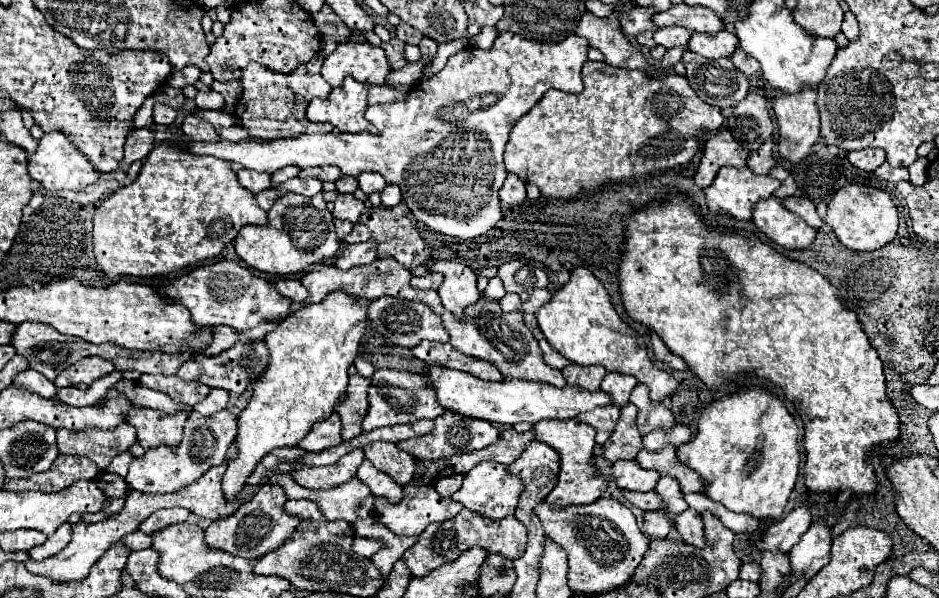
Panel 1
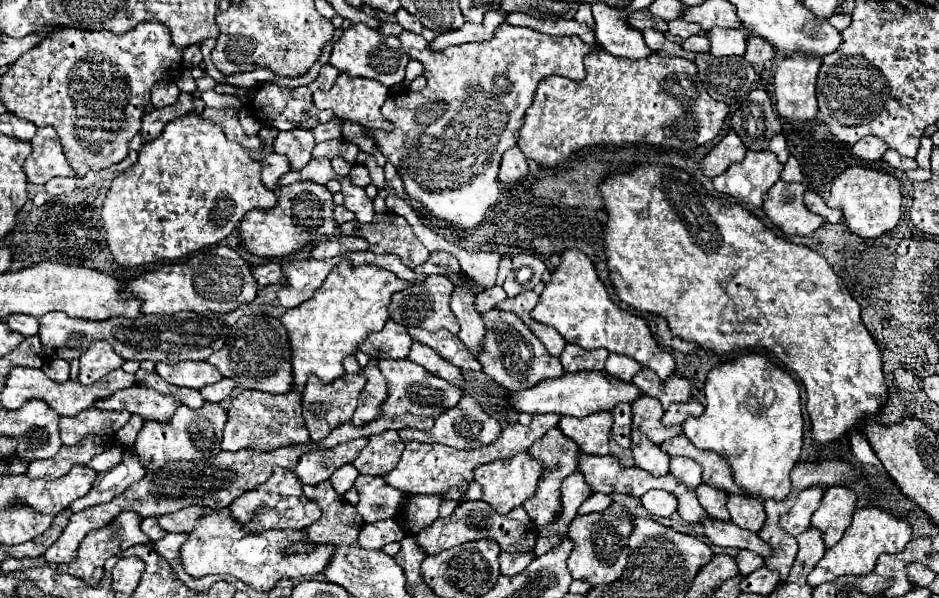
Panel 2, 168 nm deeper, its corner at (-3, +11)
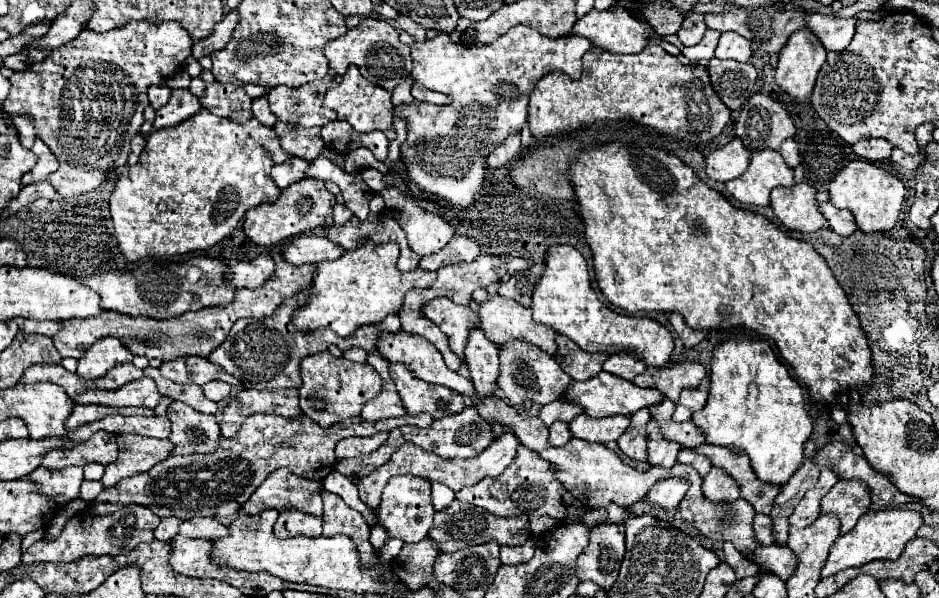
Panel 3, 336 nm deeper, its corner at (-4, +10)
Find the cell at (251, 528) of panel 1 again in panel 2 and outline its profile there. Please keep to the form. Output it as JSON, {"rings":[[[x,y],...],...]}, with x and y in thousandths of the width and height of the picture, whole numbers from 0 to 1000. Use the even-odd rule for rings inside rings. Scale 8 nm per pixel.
{"rings":[[[294,781],[285,808],[256,828],[253,838],[247,838],[243,851],[264,891],[279,891],[283,885],[326,885],[326,878],[341,865],[341,848],[322,824],[322,808],[313,788],[302,781]]]}

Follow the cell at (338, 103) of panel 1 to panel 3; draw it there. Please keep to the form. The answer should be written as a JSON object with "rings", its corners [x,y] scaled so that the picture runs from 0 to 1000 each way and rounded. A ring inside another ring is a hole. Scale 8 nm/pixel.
{"rings":[[[372,110],[365,137],[350,151],[346,157],[346,181],[353,181],[359,187],[359,201],[367,201],[376,211],[376,217],[380,221],[397,221],[404,217],[408,224],[412,224],[412,234],[421,234],[421,217],[419,217],[419,174],[416,174],[416,154],[395,140],[393,134],[389,134],[380,110]]]}

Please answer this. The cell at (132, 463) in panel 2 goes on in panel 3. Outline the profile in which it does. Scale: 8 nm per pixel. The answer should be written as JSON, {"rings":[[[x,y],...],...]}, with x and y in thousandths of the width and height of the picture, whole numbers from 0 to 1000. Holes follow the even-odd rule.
{"rings":[[[125,726],[125,742],[127,766],[112,783],[112,796],[108,799],[112,816],[122,813],[129,799],[159,789],[167,773],[176,769],[184,756],[182,736],[167,736],[157,729]]]}

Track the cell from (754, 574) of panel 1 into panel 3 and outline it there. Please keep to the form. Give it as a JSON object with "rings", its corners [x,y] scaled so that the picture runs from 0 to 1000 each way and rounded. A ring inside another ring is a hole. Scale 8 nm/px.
{"rings":[[[778,906],[770,910],[770,926],[772,926],[772,940],[783,953],[785,970],[791,970],[796,963],[806,963],[808,960],[808,950],[800,936],[789,930]]]}

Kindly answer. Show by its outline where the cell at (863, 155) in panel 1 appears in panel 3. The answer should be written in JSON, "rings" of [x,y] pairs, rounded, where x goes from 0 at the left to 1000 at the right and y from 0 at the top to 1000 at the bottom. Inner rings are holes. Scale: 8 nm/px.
{"rings":[[[917,234],[908,241],[908,251],[913,261],[925,268],[925,271],[938,271],[949,261],[949,251],[953,244],[947,234]]]}

